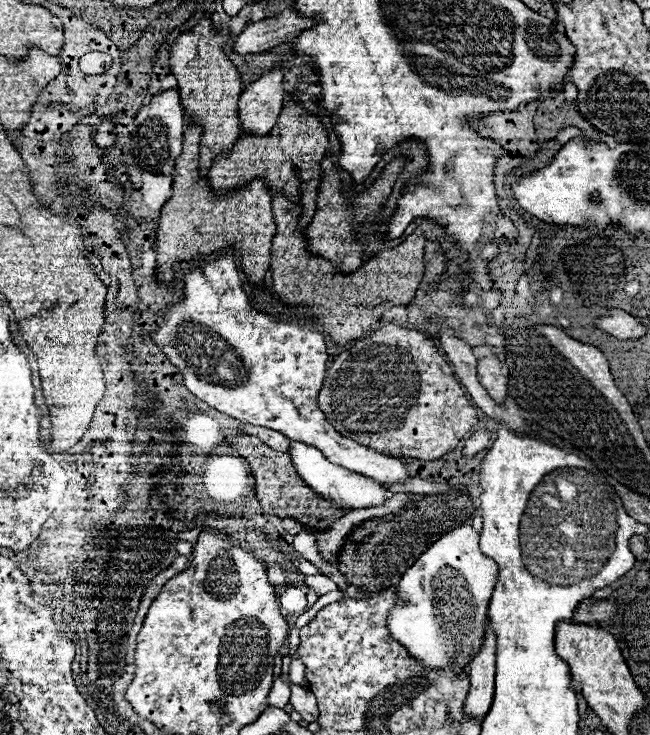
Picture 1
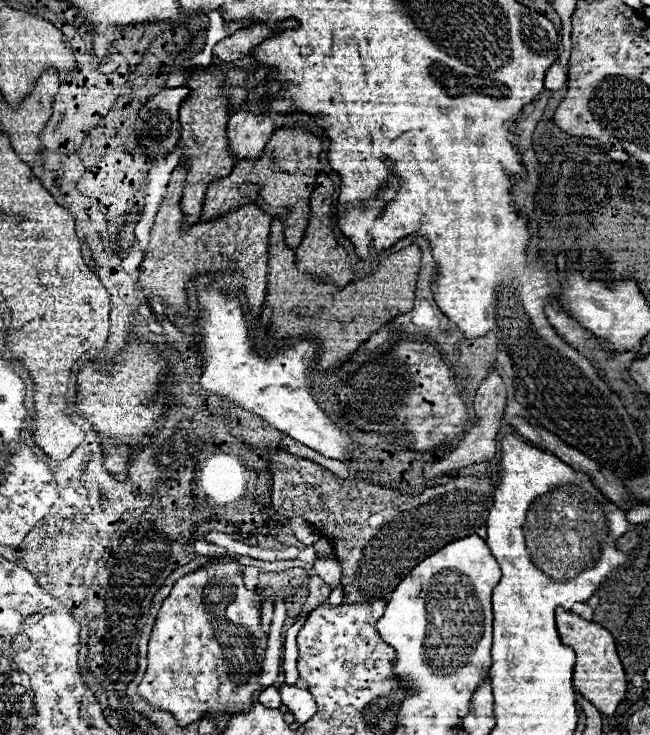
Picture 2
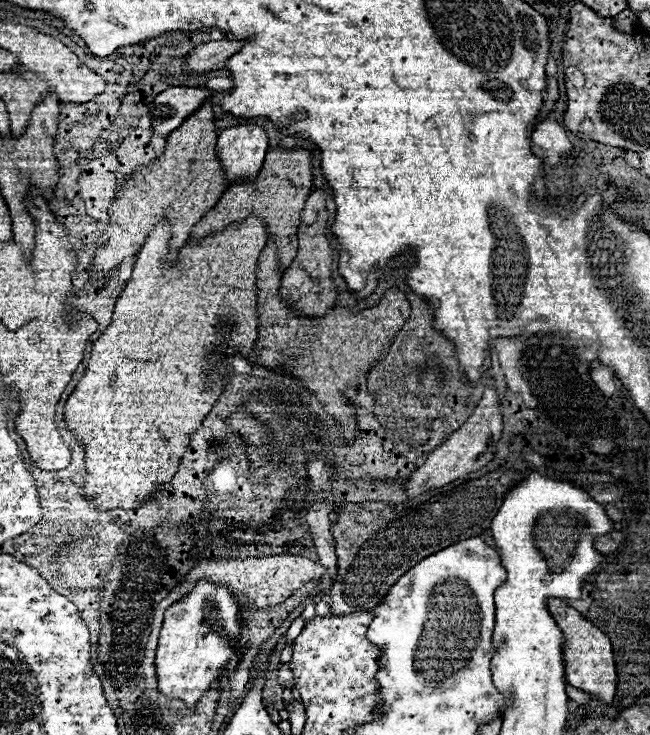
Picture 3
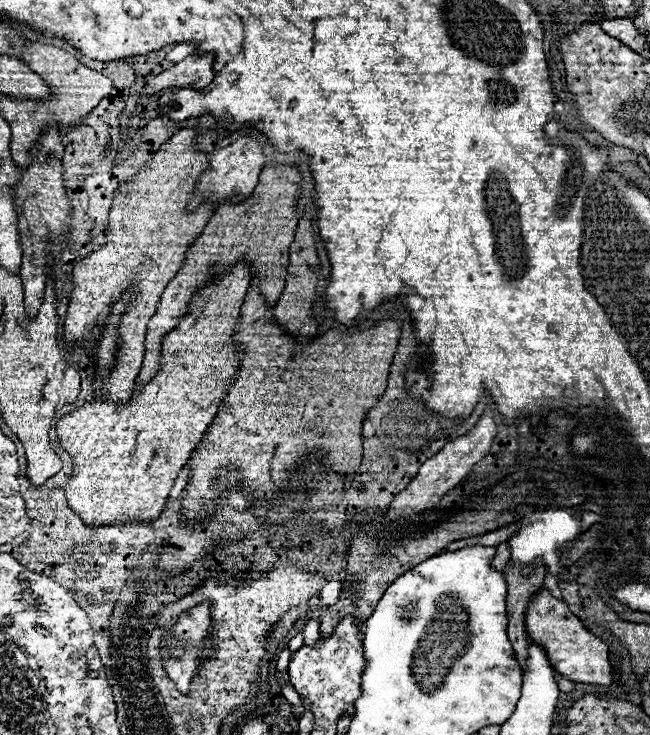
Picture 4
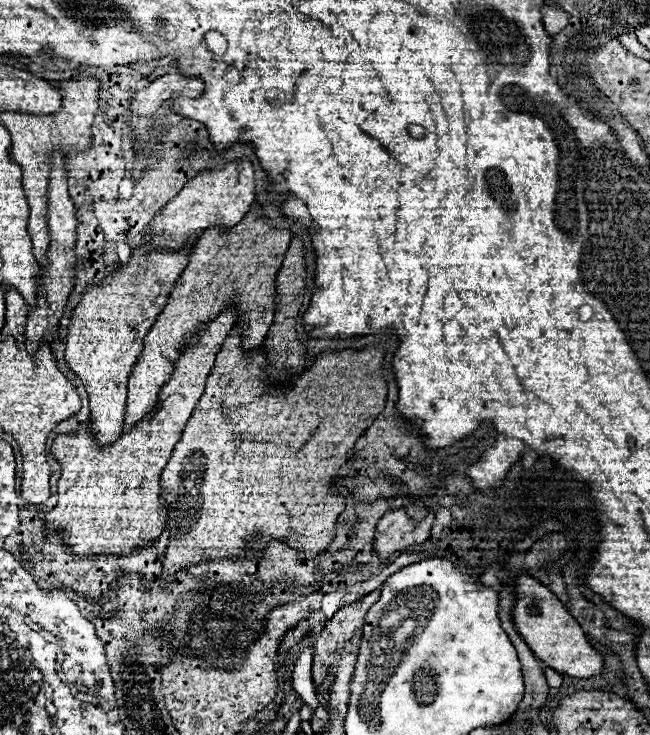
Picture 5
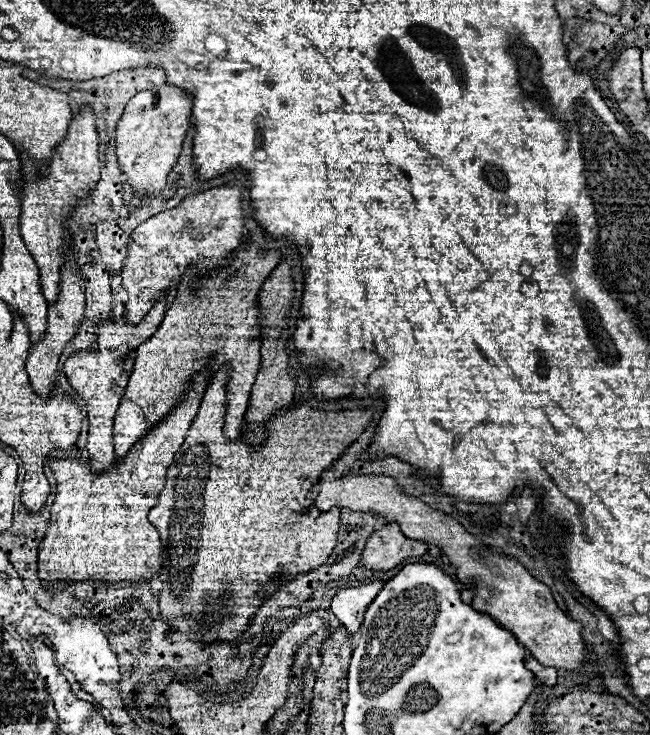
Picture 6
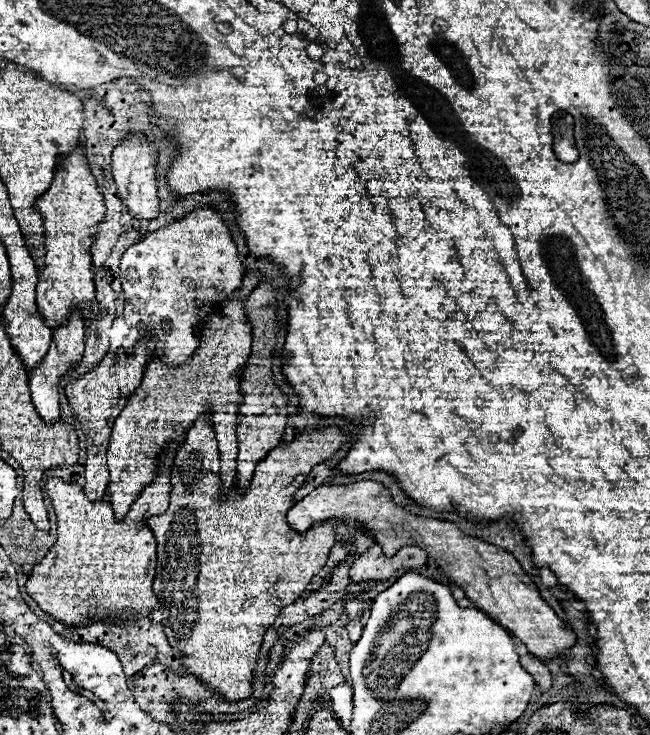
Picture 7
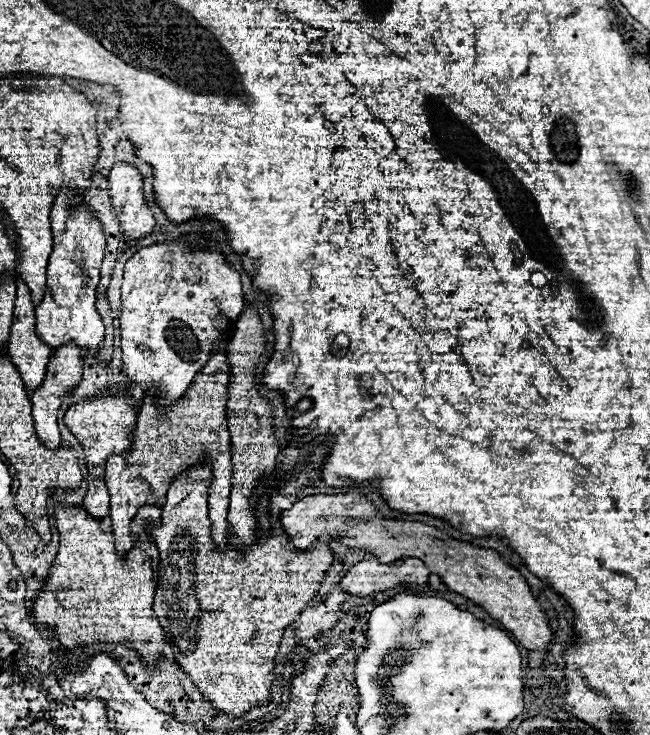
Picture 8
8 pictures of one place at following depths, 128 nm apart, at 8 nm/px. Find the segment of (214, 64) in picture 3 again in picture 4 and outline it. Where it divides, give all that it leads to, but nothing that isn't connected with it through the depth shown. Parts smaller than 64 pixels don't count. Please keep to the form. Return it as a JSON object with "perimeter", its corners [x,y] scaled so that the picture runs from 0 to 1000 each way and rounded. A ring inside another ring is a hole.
{"perimeter":[[[295,73],[280,84],[268,87],[265,93],[252,95],[249,101],[243,101],[240,106],[234,106],[218,120],[215,131],[237,131],[255,120],[286,120],[286,117],[292,117],[295,122],[311,122],[329,106],[326,82],[329,82],[326,73],[314,73],[314,76]]]}

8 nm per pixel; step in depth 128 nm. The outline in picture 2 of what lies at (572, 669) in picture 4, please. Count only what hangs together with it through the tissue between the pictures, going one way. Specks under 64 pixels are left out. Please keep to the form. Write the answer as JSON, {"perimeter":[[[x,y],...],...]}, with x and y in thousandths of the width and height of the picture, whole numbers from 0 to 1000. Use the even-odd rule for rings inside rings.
{"perimeter":[[[855,827],[855,852],[858,852],[865,873],[880,879],[886,887],[886,903],[883,903],[883,920],[880,920],[883,936],[902,952],[908,952],[929,974],[945,974],[951,958],[957,955],[963,944],[963,922],[960,922],[954,895],[948,890],[942,863],[923,849],[905,846],[892,841],[889,835],[868,827]]]}

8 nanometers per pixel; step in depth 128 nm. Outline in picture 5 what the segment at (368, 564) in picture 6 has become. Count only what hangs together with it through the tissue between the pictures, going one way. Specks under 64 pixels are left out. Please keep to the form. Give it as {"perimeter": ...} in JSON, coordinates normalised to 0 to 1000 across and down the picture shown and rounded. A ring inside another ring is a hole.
{"perimeter":[[[655,683],[655,688],[662,699],[649,710],[631,707],[618,691],[603,694],[585,705],[578,724],[575,724],[575,751],[585,759],[585,765],[594,765],[612,748],[652,740],[662,732],[662,718],[668,710],[671,688],[665,688],[662,683]]]}

